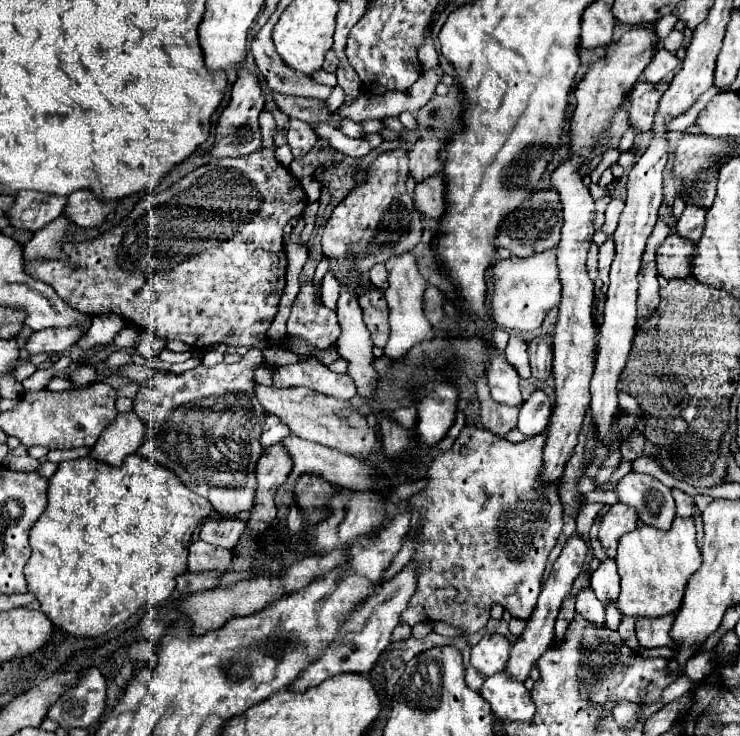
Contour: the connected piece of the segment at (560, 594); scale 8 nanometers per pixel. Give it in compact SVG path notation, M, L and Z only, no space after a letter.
M573 534L561 556L557 558L557 562L553 564L553 570L549 574L549 578L545 580L543 584L543 590L539 594L539 602L537 602L537 608L531 616L531 620L527 622L523 634L515 640L513 648L511 648L511 656L509 656L509 662L507 662L507 674L511 678L515 678L517 682L525 682L529 678L529 672L531 668L537 664L537 660L541 658L541 654L551 646L553 638L555 638L555 618L557 618L557 612L561 608L561 602L567 598L567 594L571 592L571 586L575 582L575 578L579 576L581 568L583 568L583 562L585 562L585 554L587 554L587 546L583 542L583 538L579 534Z

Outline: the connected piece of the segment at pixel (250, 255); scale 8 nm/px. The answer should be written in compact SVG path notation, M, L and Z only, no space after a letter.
M261 112L259 116L259 124L261 124L261 136L263 136L263 146L261 150L249 154L249 156L241 156L241 158L217 158L211 160L209 164L197 168L195 172L183 176L179 182L171 184L167 190L157 192L157 194L149 194L147 198L143 198L141 202L137 202L137 206L131 210L131 214L127 218L123 218L115 228L103 232L101 236L93 238L93 240L85 240L85 242L69 242L63 244L63 252L67 254L65 260L59 258L47 258L47 260L31 260L25 264L25 272L45 284L49 284L51 288L55 288L55 292L73 308L79 308L79 312L87 312L89 316L99 316L105 312L115 312L119 316L123 316L127 322L135 324L135 326L143 326L145 330L153 332L159 338L165 340L181 340L193 348L213 348L217 344L225 344L229 348L259 348L265 350L269 348L269 326L273 322L273 318L277 316L277 306L285 288L285 270L287 270L287 258L283 254L283 228L289 220L299 218L307 206L307 196L301 188L301 182L297 182L273 156L275 152L275 144L273 144L273 134L275 134L275 120L269 112Z

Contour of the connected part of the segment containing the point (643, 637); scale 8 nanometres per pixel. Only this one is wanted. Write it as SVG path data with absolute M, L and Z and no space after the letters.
M663 616L663 618L639 618L635 622L635 632L637 632L637 642L641 650L651 650L659 646L671 648L671 636L669 630L673 626L675 616Z

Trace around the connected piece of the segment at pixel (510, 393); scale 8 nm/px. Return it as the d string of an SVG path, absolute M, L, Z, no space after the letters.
M489 350L489 360L485 362L485 370L487 370L487 378L489 378L491 396L495 402L501 402L507 406L523 404L517 370L503 358L503 354Z

